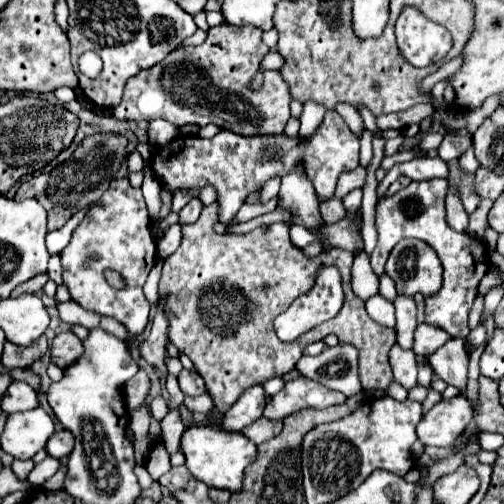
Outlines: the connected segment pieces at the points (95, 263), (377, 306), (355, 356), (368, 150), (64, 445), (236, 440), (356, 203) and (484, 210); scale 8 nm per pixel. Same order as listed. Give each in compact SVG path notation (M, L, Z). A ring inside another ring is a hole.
M113 178L105 194L93 204L79 226L73 230L71 242L61 252L63 284L69 288L71 298L85 310L111 316L121 322L131 338L145 330L149 308L143 296L143 284L149 270L157 260L155 240L151 234L151 218L145 208L141 188L133 188L127 178ZM105 270L115 270L125 280L125 288L117 290L105 280Z
M375 294L367 300L367 312L375 322L379 322L383 326L395 326L393 302L385 300L381 294Z
M337 344L325 348L319 356L303 356L297 362L299 374L353 396L361 390L359 384L359 352L351 344Z
M364 129L360 143L360 166L365 168L365 180L367 176L367 166L373 157L372 132Z
M67 430L55 432L55 434L47 440L45 450L47 450L47 454L53 456L53 458L65 458L65 456L69 456L71 450L73 450L73 436L71 436L71 432L67 432Z
M195 424L187 428L181 436L181 452L187 458L187 468L189 472L205 482L207 486L215 488L227 488L231 492L237 492L241 488L241 476L247 464L255 458L257 446L251 444L241 432L227 432L221 430L219 426L209 426L209 424Z
M361 188L351 190L345 198L341 198L343 208L361 208Z
M481 200L479 208L469 216L469 230L467 230L467 232L469 232L471 236L477 236L477 238L483 236L483 232L485 232L485 228L487 228L487 214L489 214L491 206L493 206L491 200Z

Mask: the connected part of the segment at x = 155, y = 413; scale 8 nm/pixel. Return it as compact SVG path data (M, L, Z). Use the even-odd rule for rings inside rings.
M162 396L155 397L149 404L152 417L159 422L168 412L167 401Z

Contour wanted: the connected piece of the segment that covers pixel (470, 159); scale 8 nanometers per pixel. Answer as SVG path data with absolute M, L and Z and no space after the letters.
M469 148L469 150L459 158L459 168L461 168L463 172L475 172L475 170L479 168L479 162L475 160L471 148Z

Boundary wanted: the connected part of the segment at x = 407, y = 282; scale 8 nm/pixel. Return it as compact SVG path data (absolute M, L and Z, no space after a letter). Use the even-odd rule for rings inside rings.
M403 238L395 244L385 264L385 274L395 280L397 292L407 296L417 292L431 296L443 282L443 268L435 250L427 242L415 238Z

